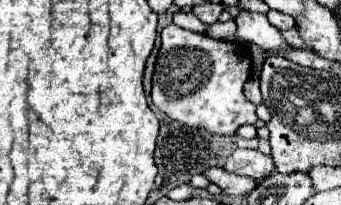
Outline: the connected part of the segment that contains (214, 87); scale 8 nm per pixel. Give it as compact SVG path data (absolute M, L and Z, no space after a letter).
M172 23L162 29L162 47L156 57L150 97L152 97L152 103L162 113L166 113L174 121L180 121L182 125L188 125L194 129L204 127L206 131L220 133L220 135L234 135L240 125L258 121L256 105L246 101L242 93L242 85L250 77L250 71L252 71L252 57L246 45L216 41L204 33L192 33Z

